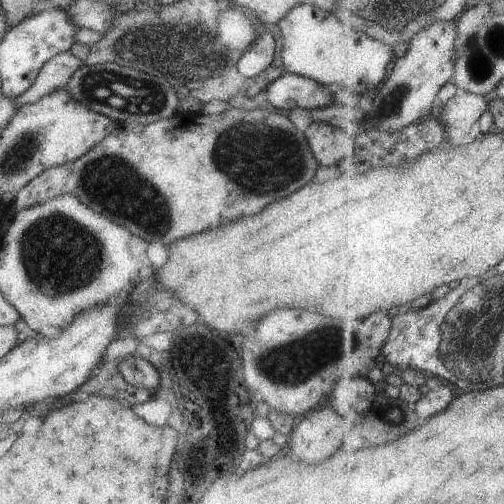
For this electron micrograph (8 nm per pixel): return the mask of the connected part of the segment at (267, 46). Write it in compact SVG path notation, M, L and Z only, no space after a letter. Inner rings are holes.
M261 32L256 42L242 52L237 62L237 69L248 78L258 76L272 64L277 46L271 32Z

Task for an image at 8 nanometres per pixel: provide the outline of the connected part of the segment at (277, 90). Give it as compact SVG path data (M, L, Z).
M286 73L265 88L266 100L272 106L284 110L311 109L332 104L333 98L326 86L314 79Z

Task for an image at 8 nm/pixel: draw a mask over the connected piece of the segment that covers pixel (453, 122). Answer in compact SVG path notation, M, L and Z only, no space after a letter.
M459 89L456 96L444 104L441 119L446 126L467 132L484 114L490 114L490 108L491 103L484 96Z

